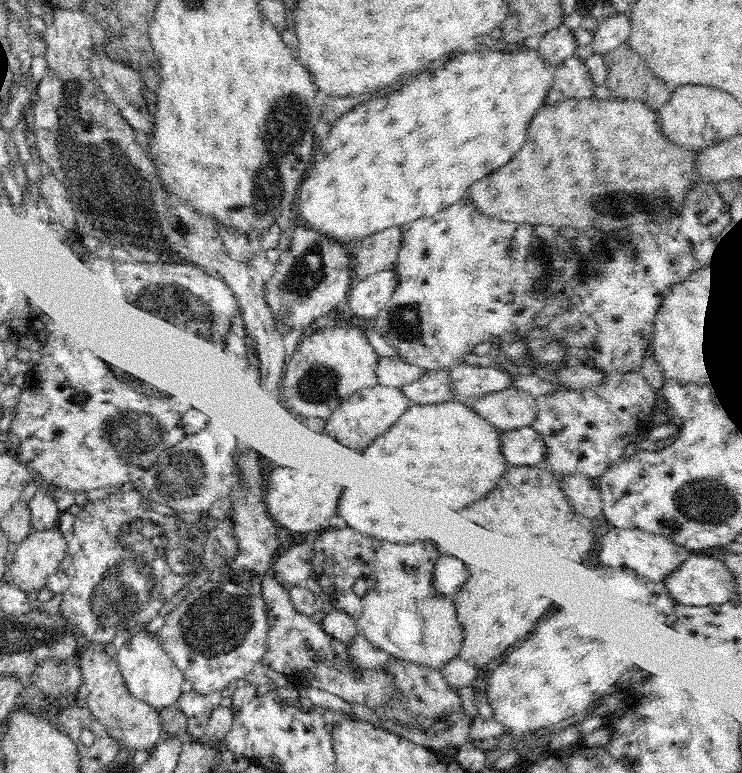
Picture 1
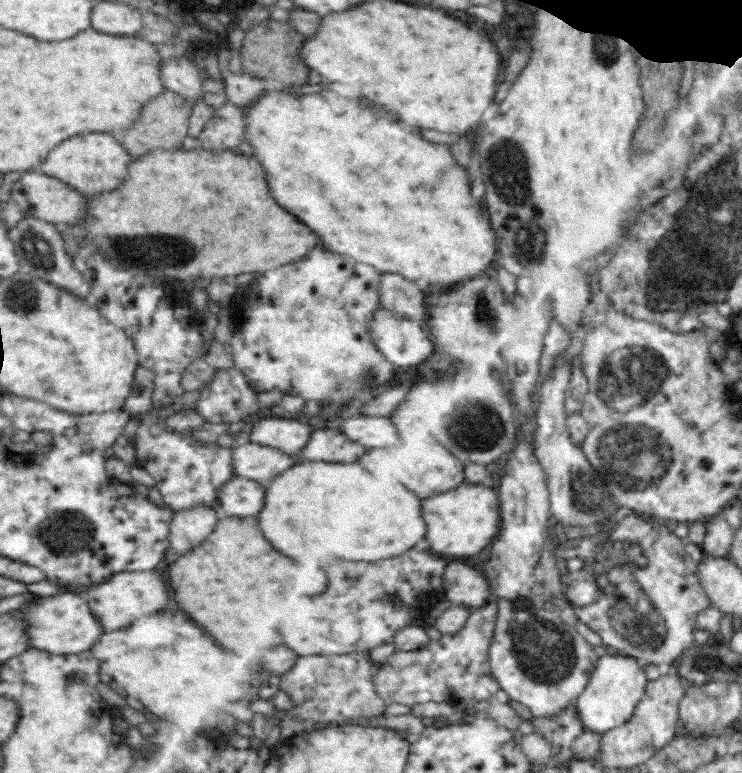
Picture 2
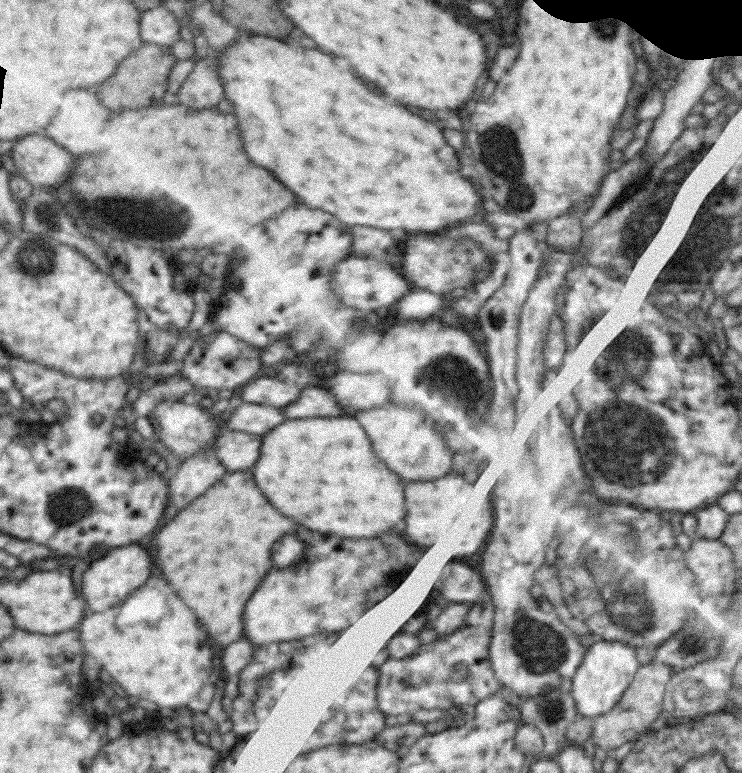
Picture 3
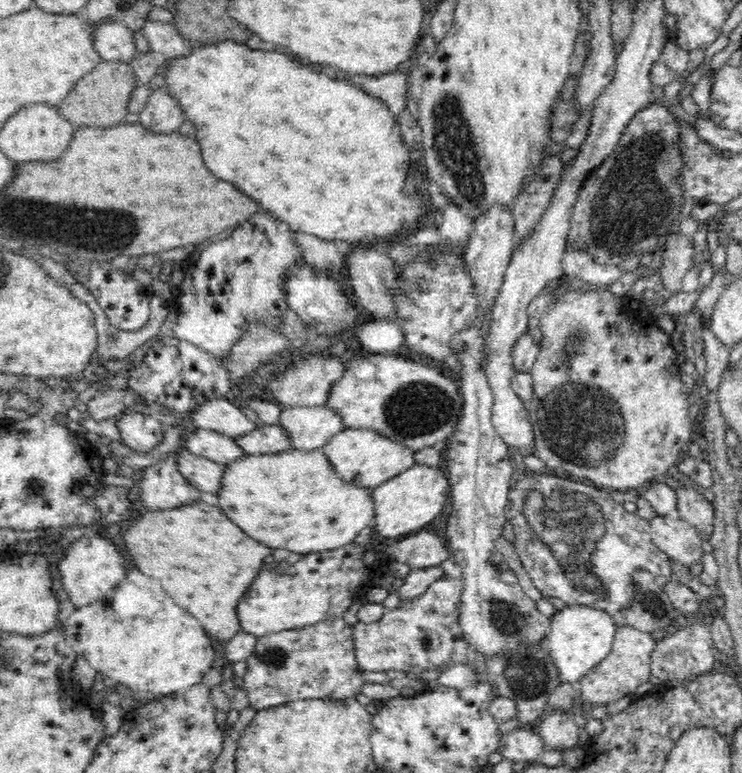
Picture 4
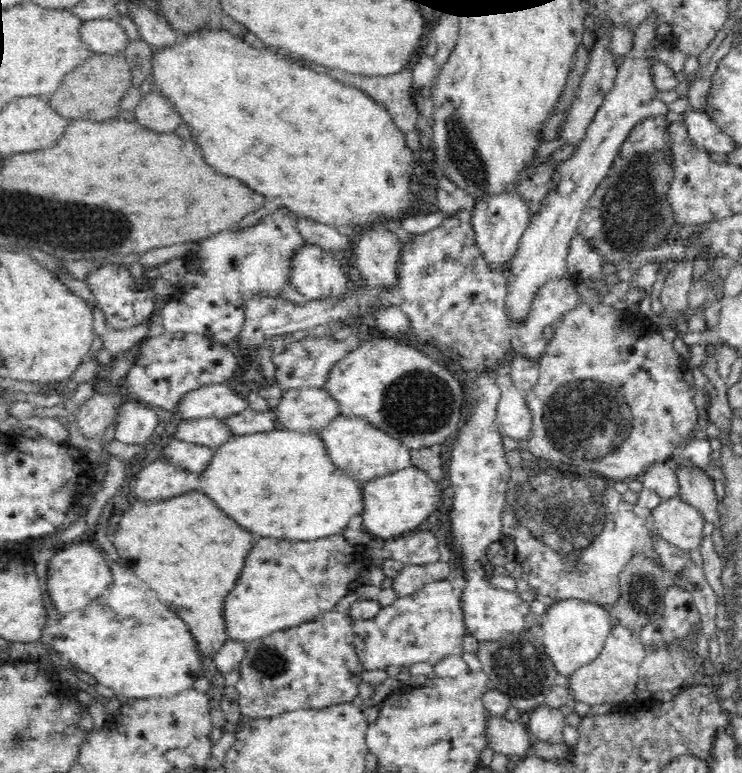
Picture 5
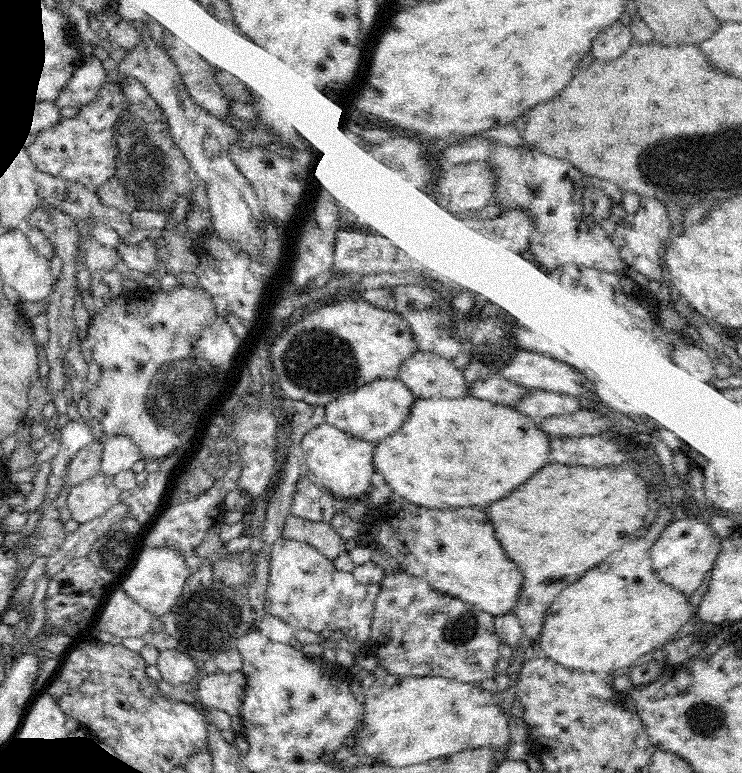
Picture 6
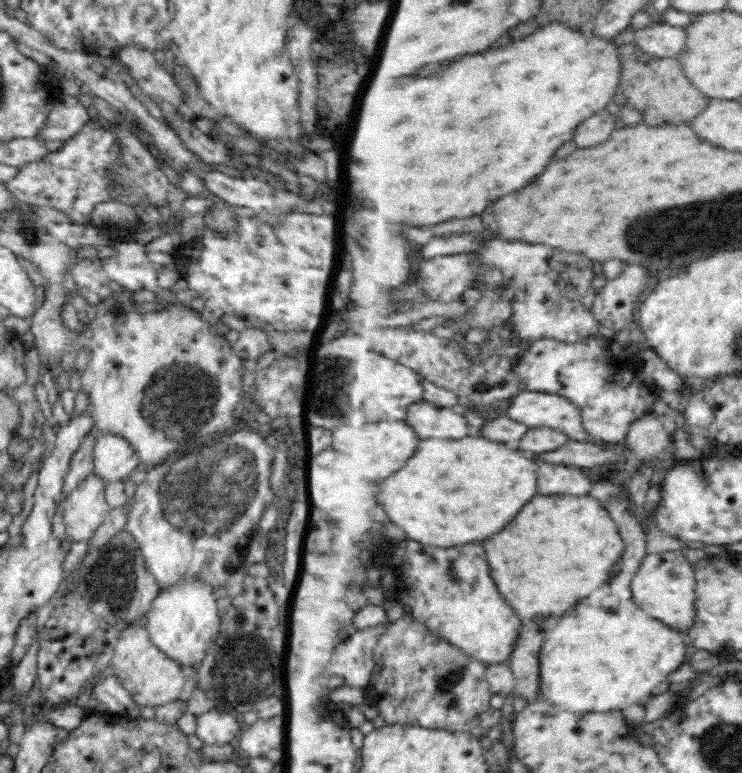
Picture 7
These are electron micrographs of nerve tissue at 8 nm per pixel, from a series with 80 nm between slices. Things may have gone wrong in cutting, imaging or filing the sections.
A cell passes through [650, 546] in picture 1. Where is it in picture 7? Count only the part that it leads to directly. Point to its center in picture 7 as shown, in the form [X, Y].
[662, 587]

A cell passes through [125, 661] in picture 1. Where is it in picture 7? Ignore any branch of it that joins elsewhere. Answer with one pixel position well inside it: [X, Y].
[183, 622]

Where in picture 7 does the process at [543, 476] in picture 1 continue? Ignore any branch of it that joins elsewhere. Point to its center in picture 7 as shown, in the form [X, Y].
[558, 547]

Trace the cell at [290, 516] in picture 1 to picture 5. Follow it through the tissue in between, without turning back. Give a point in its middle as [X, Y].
[400, 503]

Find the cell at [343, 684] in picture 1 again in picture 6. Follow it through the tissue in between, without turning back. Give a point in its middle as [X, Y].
[302, 587]

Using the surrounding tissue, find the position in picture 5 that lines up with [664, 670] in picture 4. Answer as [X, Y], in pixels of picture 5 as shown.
[654, 683]

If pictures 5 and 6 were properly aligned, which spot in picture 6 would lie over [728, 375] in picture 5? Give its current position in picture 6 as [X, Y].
[40, 341]

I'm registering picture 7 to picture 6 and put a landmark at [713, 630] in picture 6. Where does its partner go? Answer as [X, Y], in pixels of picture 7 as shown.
[712, 658]

